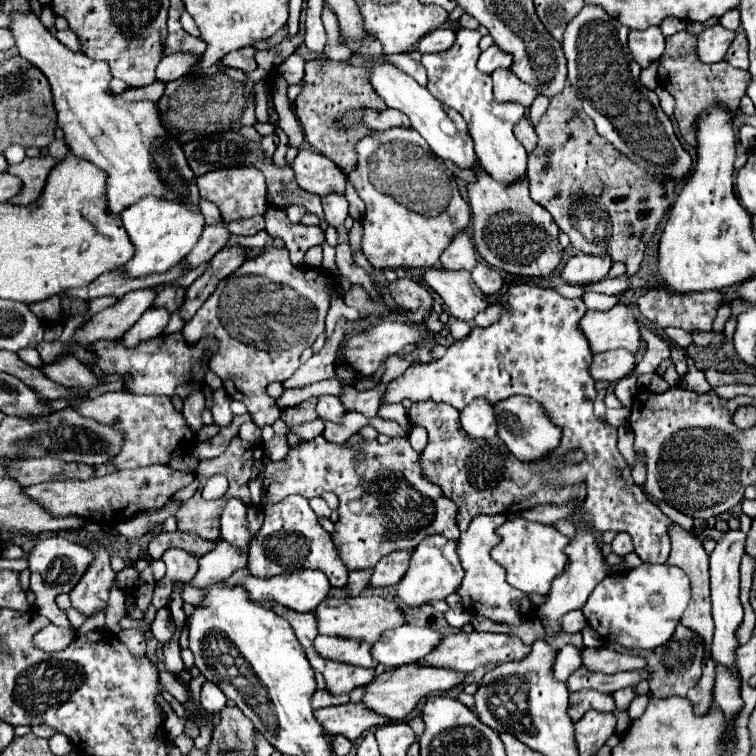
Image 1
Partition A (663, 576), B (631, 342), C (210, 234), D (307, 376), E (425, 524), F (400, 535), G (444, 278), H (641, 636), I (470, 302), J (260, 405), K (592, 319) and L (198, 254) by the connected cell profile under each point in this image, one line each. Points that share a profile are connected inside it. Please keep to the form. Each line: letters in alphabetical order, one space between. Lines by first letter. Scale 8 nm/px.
A H
B K
C L
D
E F
G I
J

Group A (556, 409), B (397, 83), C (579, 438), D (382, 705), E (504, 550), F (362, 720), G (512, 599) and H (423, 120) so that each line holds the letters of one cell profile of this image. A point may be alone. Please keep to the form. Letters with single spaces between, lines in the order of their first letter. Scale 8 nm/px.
A C
B H
D
E
F
G

